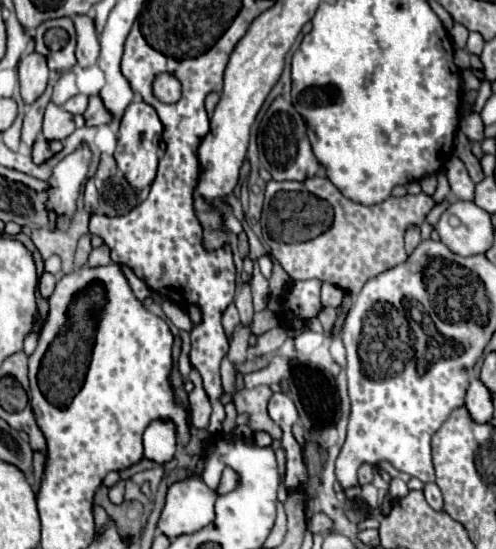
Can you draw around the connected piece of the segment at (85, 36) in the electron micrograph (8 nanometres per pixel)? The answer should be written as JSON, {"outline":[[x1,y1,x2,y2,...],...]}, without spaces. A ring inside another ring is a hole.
{"outline":[[73,16,73,24,77,30,77,64,79,66,91,66,99,58,99,40,95,32,95,24,89,16]]}

